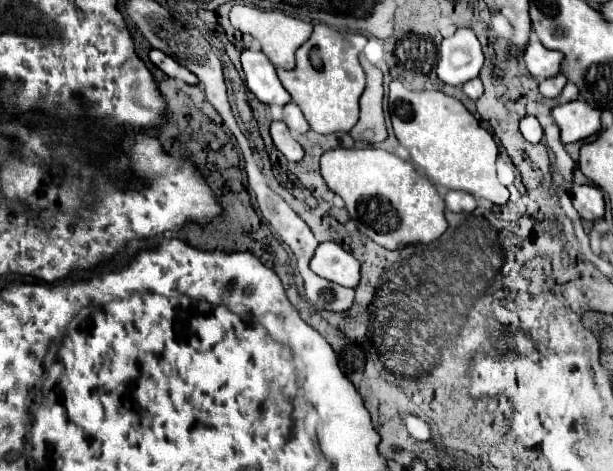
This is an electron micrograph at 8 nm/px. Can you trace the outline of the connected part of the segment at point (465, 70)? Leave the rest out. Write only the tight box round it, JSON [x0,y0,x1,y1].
[438,28,484,86]

